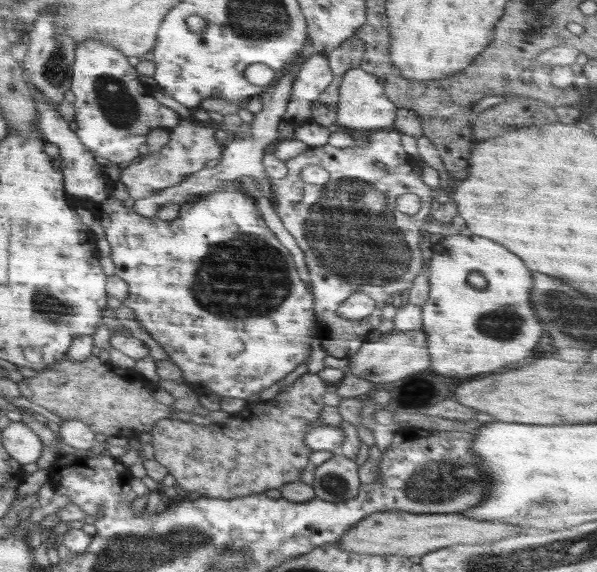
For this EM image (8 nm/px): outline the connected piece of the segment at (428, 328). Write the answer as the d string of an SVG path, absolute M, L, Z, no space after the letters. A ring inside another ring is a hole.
M453 235L432 244L429 260L429 295L424 301L422 327L429 349L430 369L447 377L473 377L481 373L499 373L503 367L515 365L531 355L543 335L541 321L531 308L531 271L525 263L501 243L478 235ZM471 273L481 273L487 281L485 289L476 289L467 282Z

